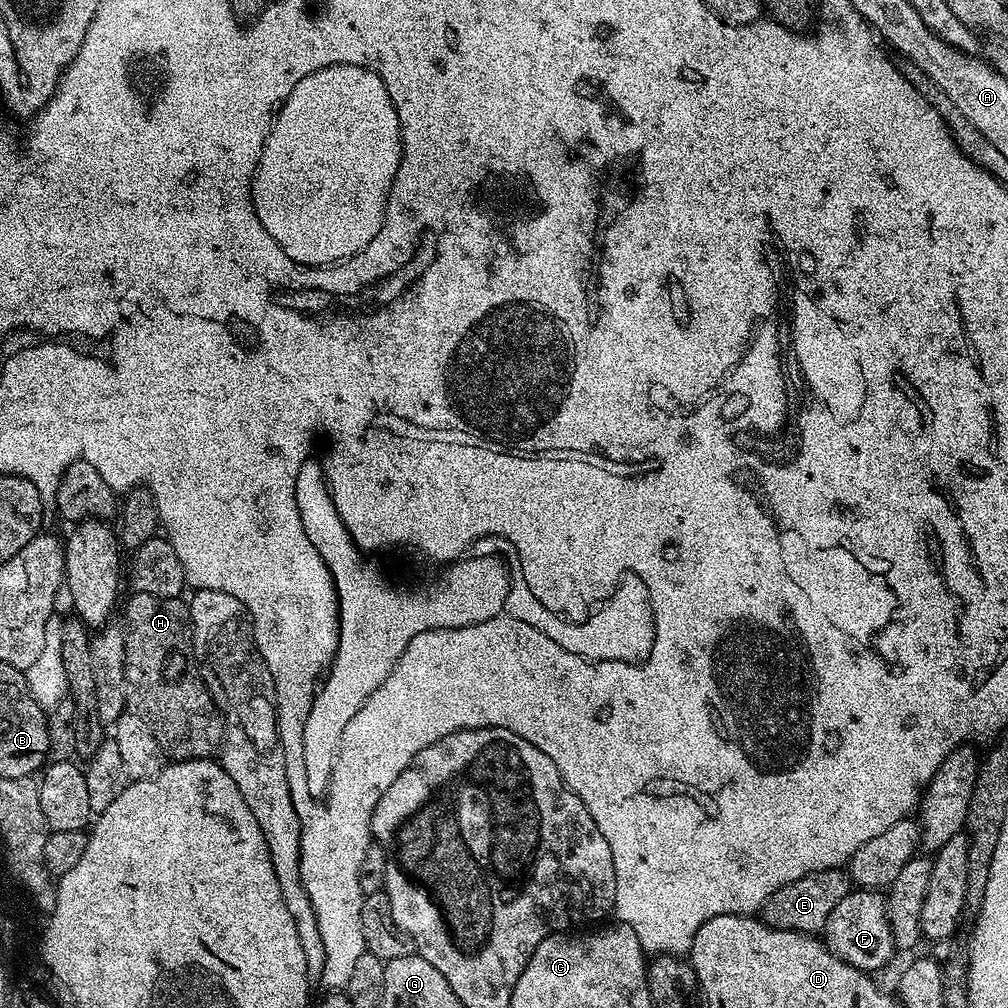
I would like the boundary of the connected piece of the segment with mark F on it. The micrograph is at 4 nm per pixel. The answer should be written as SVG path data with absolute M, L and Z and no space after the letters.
M871 888L849 892L846 898L838 902L838 906L834 906L834 910L830 910L822 939L839 960L852 964L855 968L873 970L872 968L890 963L892 955L897 955L898 949L890 930L885 893Z

